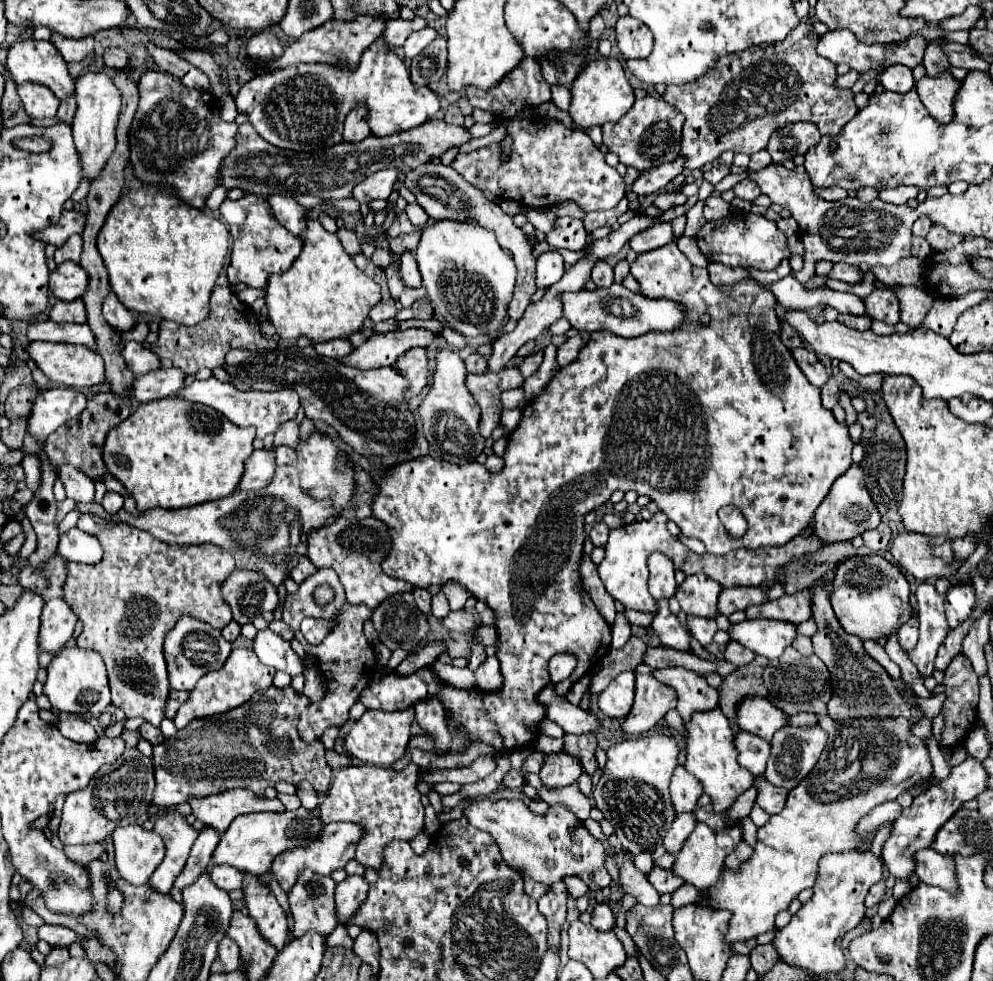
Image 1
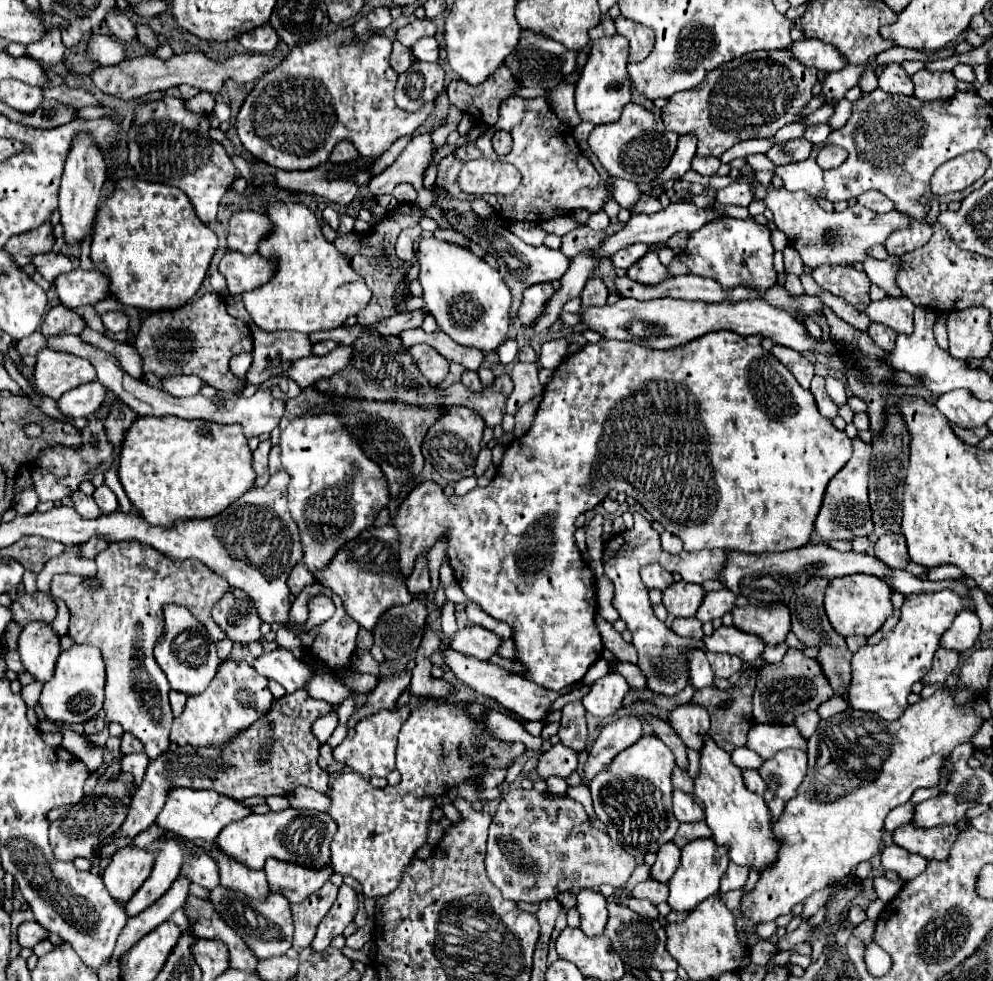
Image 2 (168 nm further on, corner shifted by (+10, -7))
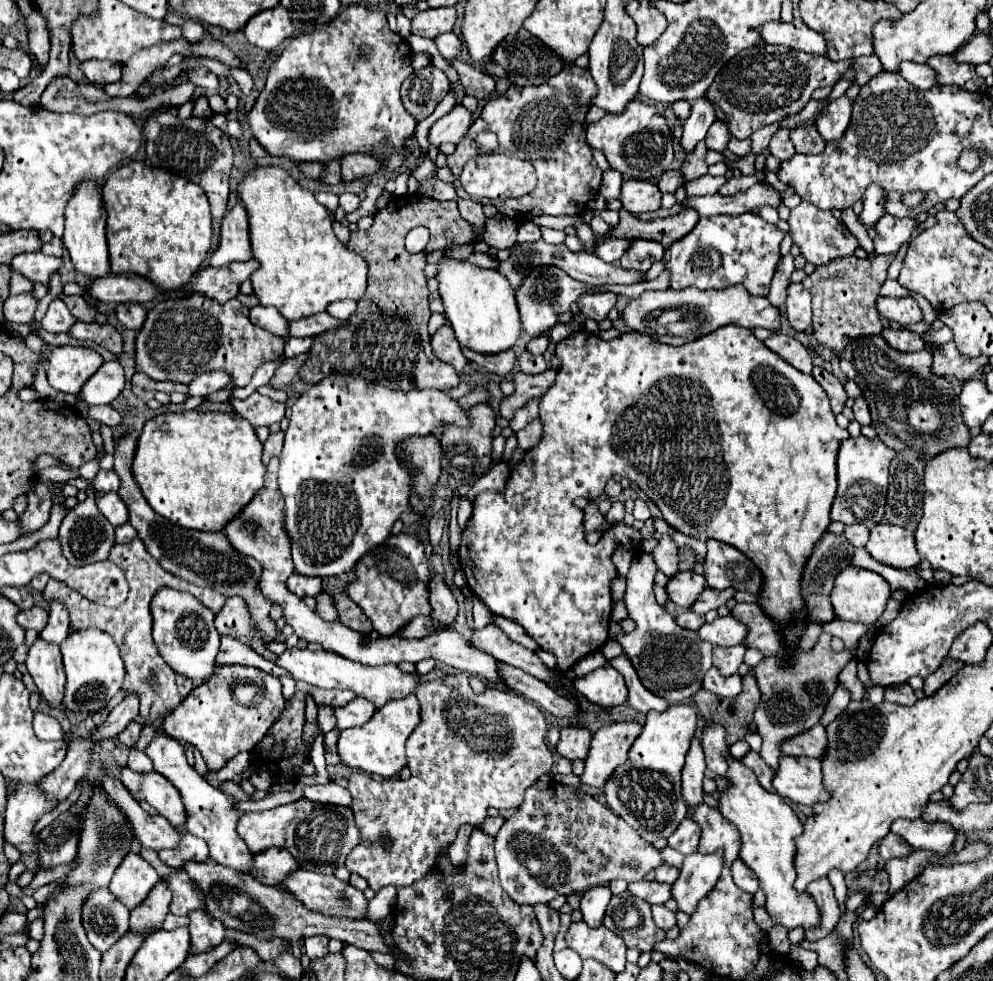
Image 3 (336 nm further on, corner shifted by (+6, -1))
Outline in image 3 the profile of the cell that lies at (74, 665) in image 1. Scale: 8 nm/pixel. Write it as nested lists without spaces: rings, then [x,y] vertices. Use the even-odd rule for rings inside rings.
[[[75,630],[69,634],[69,638],[61,644],[67,684],[65,684],[65,698],[63,704],[67,710],[81,710],[81,712],[97,712],[105,708],[105,704],[121,690],[123,678],[125,678],[125,664],[121,660],[119,648],[115,640],[97,630]]]

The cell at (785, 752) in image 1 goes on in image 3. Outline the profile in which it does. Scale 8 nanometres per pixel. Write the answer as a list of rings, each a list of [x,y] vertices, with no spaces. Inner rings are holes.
[[[781,756],[773,786],[781,798],[791,800],[793,804],[815,806],[829,800],[829,790],[823,786],[821,762],[813,758]]]

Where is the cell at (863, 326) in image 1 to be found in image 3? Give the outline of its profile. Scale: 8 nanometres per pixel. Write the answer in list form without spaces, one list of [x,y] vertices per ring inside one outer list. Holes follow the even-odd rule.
[[[881,336],[851,342],[841,356],[841,370],[855,380],[869,404],[877,436],[893,450],[913,448],[927,458],[951,448],[965,448],[971,440],[969,428],[955,406],[957,394],[945,376],[933,374],[933,356],[921,352],[897,352]]]

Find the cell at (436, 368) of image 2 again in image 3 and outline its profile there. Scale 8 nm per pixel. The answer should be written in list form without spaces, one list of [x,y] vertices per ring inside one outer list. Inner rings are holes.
[[[443,324],[435,336],[431,338],[431,346],[433,352],[439,360],[451,364],[457,372],[461,372],[467,364],[467,358],[461,352],[461,346],[457,344],[457,338],[453,336],[453,328],[449,328],[449,324]]]

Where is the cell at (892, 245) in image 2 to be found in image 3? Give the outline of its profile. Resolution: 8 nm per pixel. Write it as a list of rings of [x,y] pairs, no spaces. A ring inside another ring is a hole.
[[[881,216],[875,224],[877,236],[873,238],[875,254],[895,254],[903,242],[911,238],[913,228],[919,226],[919,222],[911,218],[895,218],[895,216]]]

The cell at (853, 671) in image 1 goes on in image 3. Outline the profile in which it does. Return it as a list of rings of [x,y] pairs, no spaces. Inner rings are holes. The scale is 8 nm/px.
[[[827,532],[815,546],[811,558],[809,558],[809,564],[805,568],[805,574],[803,574],[803,598],[805,598],[805,604],[811,612],[811,618],[815,622],[831,622],[835,618],[835,612],[833,612],[833,606],[831,606],[831,600],[829,600],[829,594],[833,590],[833,580],[835,576],[849,564],[849,556],[853,556],[855,552],[855,546],[851,542],[847,542],[847,538],[843,534],[833,534],[833,532]]]

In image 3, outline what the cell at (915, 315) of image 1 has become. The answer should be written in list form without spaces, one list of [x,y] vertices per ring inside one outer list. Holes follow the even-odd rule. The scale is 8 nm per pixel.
[[[879,296],[877,298],[877,310],[881,316],[885,316],[889,322],[909,326],[923,320],[919,304],[911,298],[891,298],[891,296]]]

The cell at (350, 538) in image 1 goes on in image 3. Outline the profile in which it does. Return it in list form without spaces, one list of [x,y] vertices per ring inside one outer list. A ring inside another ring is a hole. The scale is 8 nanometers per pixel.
[[[391,536],[383,546],[365,554],[365,558],[359,560],[353,572],[357,572],[357,580],[347,586],[347,594],[365,612],[365,616],[381,636],[399,632],[407,624],[407,620],[413,620],[419,614],[431,614],[427,594],[431,574],[423,554],[423,544],[415,536]]]

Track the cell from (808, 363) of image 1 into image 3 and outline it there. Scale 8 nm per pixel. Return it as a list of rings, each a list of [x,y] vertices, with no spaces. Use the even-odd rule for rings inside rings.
[[[773,334],[771,338],[767,338],[763,342],[769,350],[773,350],[775,354],[779,354],[785,362],[789,362],[793,368],[801,370],[803,374],[811,374],[811,356],[809,350],[795,340],[793,336],[785,336],[785,334]]]

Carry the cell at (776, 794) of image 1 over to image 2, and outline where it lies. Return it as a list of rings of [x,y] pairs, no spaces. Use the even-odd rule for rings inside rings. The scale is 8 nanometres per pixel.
[[[745,770],[745,772],[743,772],[743,778],[745,778],[745,786],[747,786],[751,792],[755,792],[755,794],[763,796],[765,800],[769,800],[769,790],[767,790],[765,782],[761,780],[761,776],[757,774],[757,770]]]

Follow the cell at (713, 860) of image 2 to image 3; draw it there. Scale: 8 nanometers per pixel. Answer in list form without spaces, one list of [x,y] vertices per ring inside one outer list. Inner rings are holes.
[[[719,852],[707,856],[701,854],[685,856],[681,874],[673,884],[673,900],[677,902],[677,908],[691,916],[699,900],[705,898],[715,888],[721,876],[721,868],[723,868],[723,860]]]

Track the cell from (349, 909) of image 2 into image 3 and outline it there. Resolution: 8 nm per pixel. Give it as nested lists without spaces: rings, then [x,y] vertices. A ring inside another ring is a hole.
[[[313,936],[313,938],[305,938],[305,950],[307,950],[307,956],[311,960],[315,958],[321,958],[321,956],[327,956],[327,942],[329,938],[327,936]]]

